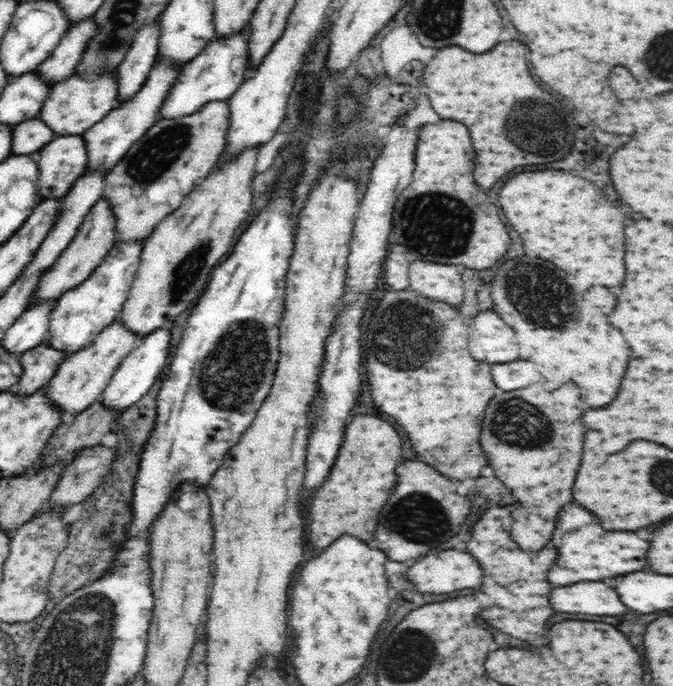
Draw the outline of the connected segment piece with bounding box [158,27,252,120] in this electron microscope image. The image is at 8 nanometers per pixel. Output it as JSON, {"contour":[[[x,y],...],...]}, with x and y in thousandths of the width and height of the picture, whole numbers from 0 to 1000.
{"contour":[[[367,39],[346,48],[345,52],[318,54],[311,60],[303,73],[273,95],[266,105],[266,114],[260,117],[253,138],[238,156],[235,172],[256,175],[256,172],[267,172],[267,169],[279,169],[291,163],[300,152],[309,152],[309,147],[339,147],[373,103],[371,58],[371,41]]]}

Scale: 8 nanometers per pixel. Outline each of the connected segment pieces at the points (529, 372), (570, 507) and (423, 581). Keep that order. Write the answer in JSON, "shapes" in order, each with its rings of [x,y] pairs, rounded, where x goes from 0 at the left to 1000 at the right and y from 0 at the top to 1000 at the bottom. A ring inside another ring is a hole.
{"shapes":[[[[767,525],[758,531],[734,531],[731,551],[734,551],[737,563],[749,571],[782,566],[782,563],[805,554],[796,534],[790,528],[779,528],[779,525]]],[[[841,735],[838,746],[832,746],[826,776],[820,778],[820,793],[832,805],[832,816],[826,816],[820,834],[814,834],[814,845],[829,854],[856,851],[865,845],[897,845],[960,828],[960,787],[951,787],[942,776],[900,776],[889,764],[886,752],[859,735]]],[[[678,802],[630,810],[603,831],[603,840],[618,860],[630,866],[666,866],[675,860],[707,857],[716,848],[710,819],[698,808]]]]}

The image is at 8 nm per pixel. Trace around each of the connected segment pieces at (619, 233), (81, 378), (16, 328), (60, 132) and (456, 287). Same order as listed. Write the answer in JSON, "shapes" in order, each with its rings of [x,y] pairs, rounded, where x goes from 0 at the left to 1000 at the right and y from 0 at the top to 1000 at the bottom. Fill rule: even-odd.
{"shapes":[[[[779,251],[758,259],[740,286],[740,297],[752,312],[755,324],[773,341],[779,353],[779,367],[785,373],[802,373],[832,388],[844,399],[856,402],[868,414],[892,417],[921,417],[927,408],[927,315],[924,309],[900,292],[897,277],[886,274],[874,262],[853,257],[847,251]]],[[[181,464],[169,466],[159,478],[155,478],[149,488],[137,497],[137,501],[101,517],[86,535],[83,545],[74,552],[68,563],[71,579],[83,586],[94,598],[98,612],[107,611],[113,603],[125,601],[143,583],[147,583],[153,569],[166,554],[168,545],[178,534],[181,523],[190,519],[199,507],[212,497],[202,485],[184,474]]],[[[70,439],[42,448],[15,475],[1,503],[15,515],[31,517],[39,510],[70,497],[74,478],[74,456],[83,439]]],[[[171,102],[150,106],[141,114],[125,114],[122,108],[110,108],[92,120],[77,125],[65,144],[58,173],[76,187],[83,198],[125,195],[138,181],[149,178],[166,159],[177,153],[174,147],[174,106]]],[[[612,382],[608,421],[664,445],[684,446],[684,440],[689,437],[686,402],[681,391],[669,385]]]]}

